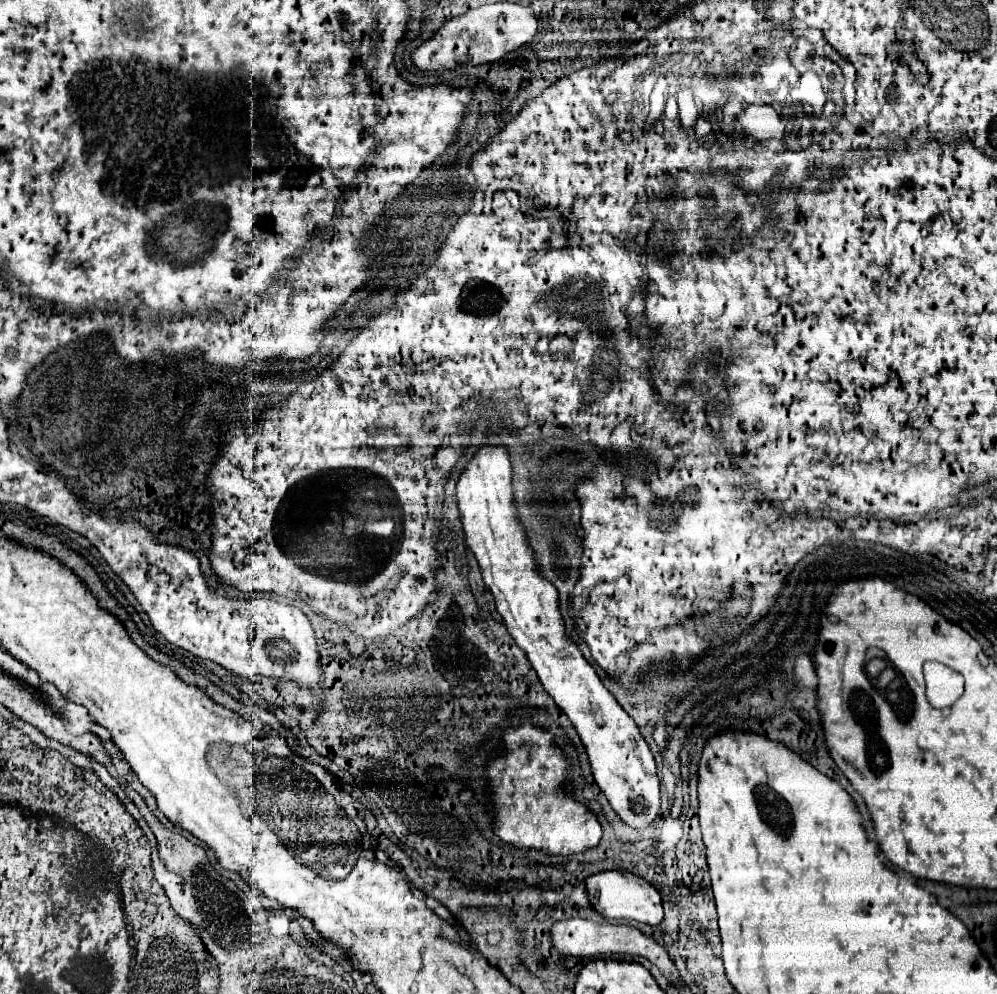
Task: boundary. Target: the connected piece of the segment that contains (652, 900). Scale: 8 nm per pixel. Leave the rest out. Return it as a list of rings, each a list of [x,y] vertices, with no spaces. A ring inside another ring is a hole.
[[[599,872],[585,880],[589,900],[593,908],[611,920],[635,920],[649,926],[657,926],[663,920],[663,904],[661,894],[655,886],[651,886],[641,876],[629,874],[629,872]]]

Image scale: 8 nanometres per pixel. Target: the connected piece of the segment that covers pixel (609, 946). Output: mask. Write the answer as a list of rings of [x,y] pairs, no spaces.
[[[573,918],[573,920],[561,920],[551,928],[551,938],[553,938],[553,946],[565,954],[565,956],[595,956],[595,954],[633,954],[633,956],[643,956],[649,962],[653,962],[667,978],[679,978],[677,968],[673,964],[673,960],[669,958],[667,950],[651,936],[643,934],[639,928],[635,926],[611,926],[611,924],[595,924],[591,920],[581,920],[581,918]]]

